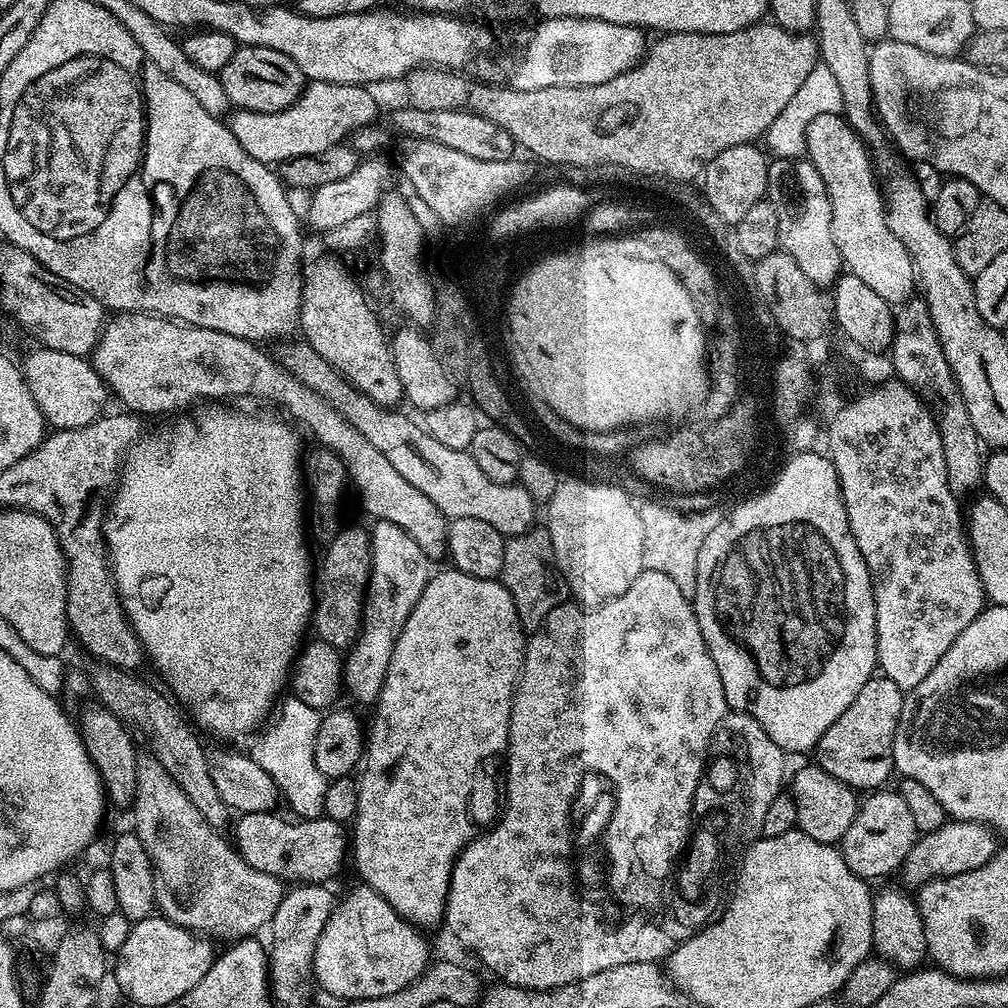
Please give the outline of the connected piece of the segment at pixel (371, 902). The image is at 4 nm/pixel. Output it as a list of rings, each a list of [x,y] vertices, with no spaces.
[[[367,886],[359,887],[335,905],[313,954],[315,983],[341,1002],[398,994],[430,963],[427,935],[411,920],[399,916],[382,894]]]

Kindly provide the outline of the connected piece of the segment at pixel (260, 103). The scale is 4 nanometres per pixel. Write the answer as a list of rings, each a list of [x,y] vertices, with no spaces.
[[[237,47],[234,58],[230,58],[230,62],[226,62],[226,66],[218,75],[222,82],[222,90],[226,90],[229,105],[246,111],[278,112],[286,110],[300,96],[306,85],[306,77],[302,74],[302,70],[298,70],[296,63],[290,58],[286,58],[286,54],[278,54],[278,50],[269,48]]]

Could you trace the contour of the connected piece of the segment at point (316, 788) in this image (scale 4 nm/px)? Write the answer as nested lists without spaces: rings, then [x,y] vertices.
[[[289,695],[287,699],[279,701],[274,715],[259,733],[261,736],[253,742],[250,755],[277,784],[279,795],[284,804],[288,803],[293,817],[318,820],[324,814],[322,802],[326,799],[326,786],[329,782],[322,770],[318,770],[318,762],[314,762],[314,738],[318,738],[322,712],[314,706],[306,706],[306,702],[297,696]]]

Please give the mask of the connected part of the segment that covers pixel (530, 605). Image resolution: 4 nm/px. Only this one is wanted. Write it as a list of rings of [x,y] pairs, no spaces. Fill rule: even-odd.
[[[533,526],[521,536],[511,537],[504,545],[502,570],[499,579],[514,598],[520,626],[531,634],[544,623],[545,618],[566,600],[564,579],[556,568],[554,546],[544,526]]]

